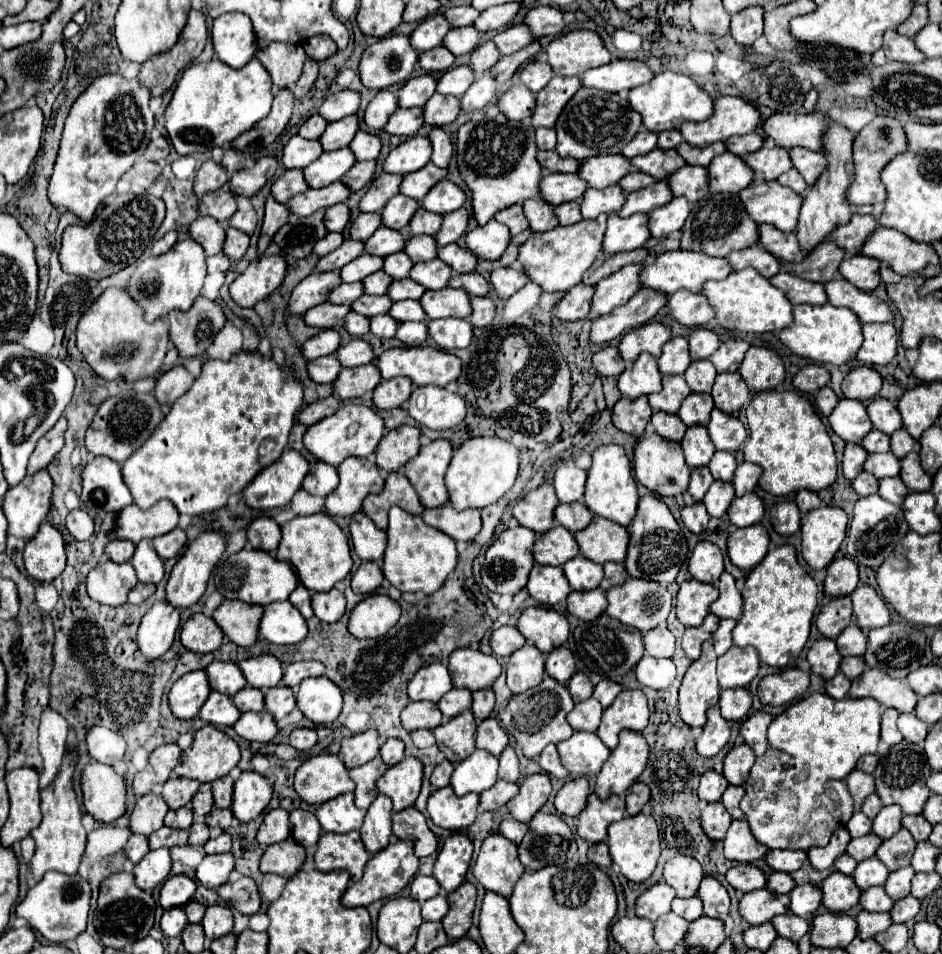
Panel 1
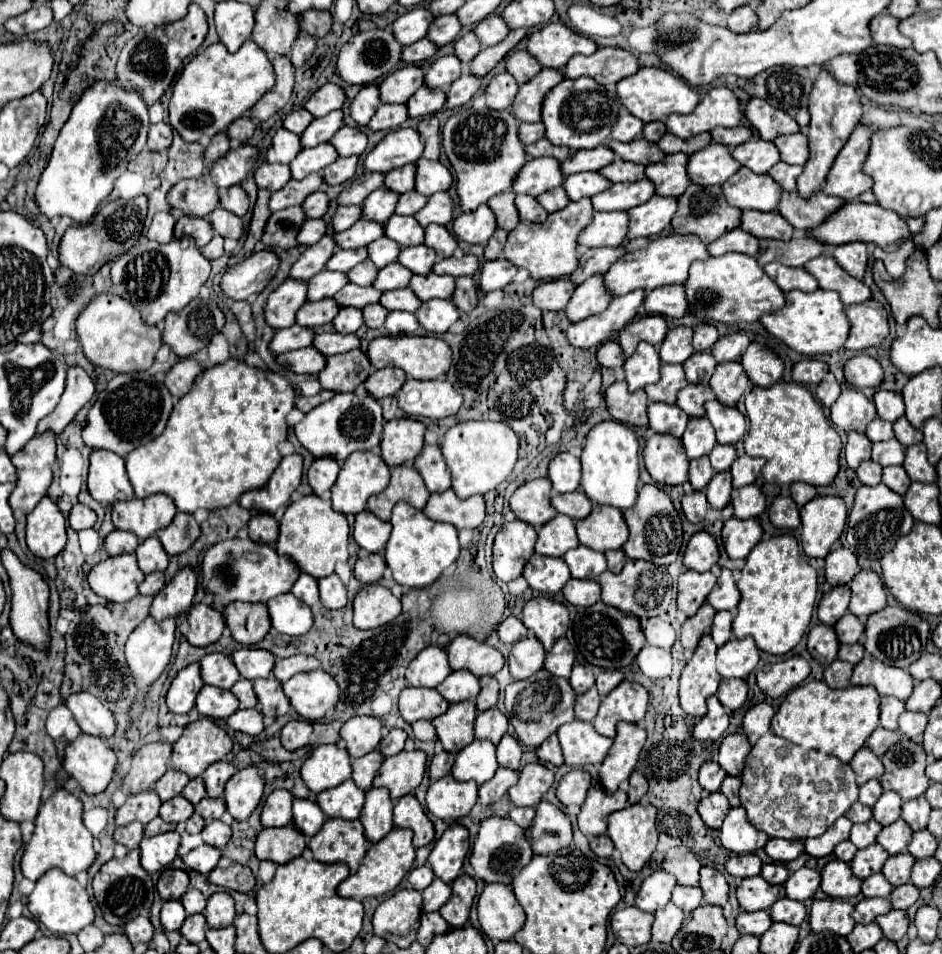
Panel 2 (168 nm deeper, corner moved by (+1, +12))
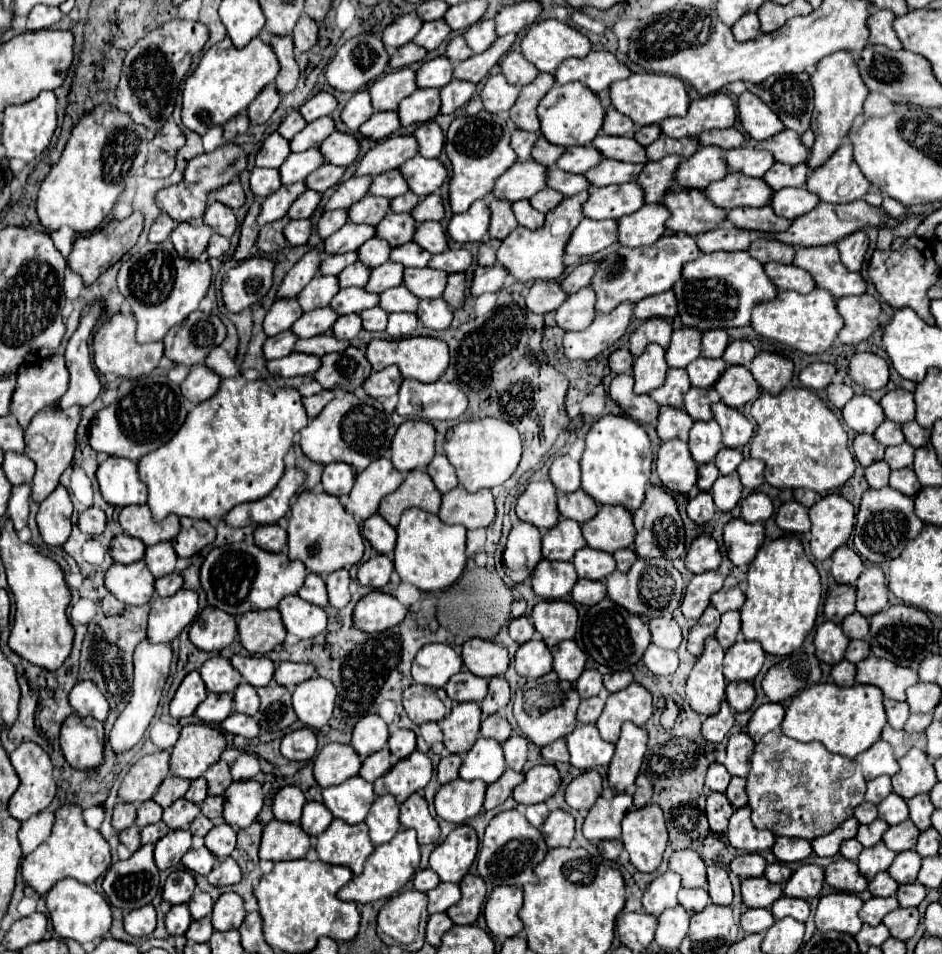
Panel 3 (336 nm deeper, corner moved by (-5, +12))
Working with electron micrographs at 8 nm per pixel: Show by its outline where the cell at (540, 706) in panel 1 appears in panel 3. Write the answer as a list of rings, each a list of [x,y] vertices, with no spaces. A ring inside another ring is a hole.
[[[548,672],[546,676],[540,676],[536,680],[528,680],[514,696],[514,718],[520,726],[520,730],[536,744],[546,746],[558,738],[568,736],[576,728],[576,710],[580,704],[580,696],[576,688],[560,680],[556,672]]]

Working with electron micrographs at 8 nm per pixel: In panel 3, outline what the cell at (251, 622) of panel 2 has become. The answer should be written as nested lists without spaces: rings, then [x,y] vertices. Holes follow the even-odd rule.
[[[256,610],[238,620],[238,636],[250,654],[268,654],[284,642],[286,628],[278,610]]]

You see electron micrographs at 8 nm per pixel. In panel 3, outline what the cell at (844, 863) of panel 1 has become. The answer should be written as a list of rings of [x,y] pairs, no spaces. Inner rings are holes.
[[[850,838],[850,840],[844,840],[842,842],[842,846],[840,846],[840,854],[844,856],[844,858],[848,858],[848,860],[858,860],[858,856],[860,856],[860,852],[862,852],[862,844],[856,840],[856,838]]]

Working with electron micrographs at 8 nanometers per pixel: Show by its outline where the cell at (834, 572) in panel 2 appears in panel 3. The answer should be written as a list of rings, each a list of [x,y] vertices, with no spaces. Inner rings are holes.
[[[840,546],[832,554],[832,576],[836,582],[842,580],[838,584],[854,584],[862,572],[864,572],[862,558],[848,546]]]

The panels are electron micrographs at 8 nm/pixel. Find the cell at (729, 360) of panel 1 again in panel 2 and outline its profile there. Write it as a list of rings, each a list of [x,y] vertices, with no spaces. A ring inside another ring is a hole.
[[[742,332],[726,334],[726,336],[722,336],[722,338],[714,344],[712,356],[716,358],[718,364],[730,362],[730,360],[738,362],[738,360],[742,358],[742,354],[744,354],[744,350],[746,350],[748,344],[750,344],[750,338],[748,338],[746,334],[742,334]]]

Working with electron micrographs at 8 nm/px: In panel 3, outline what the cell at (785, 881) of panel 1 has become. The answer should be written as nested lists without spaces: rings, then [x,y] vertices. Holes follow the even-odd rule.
[[[776,862],[776,864],[768,864],[768,866],[766,866],[764,876],[766,876],[770,882],[782,884],[782,882],[786,882],[786,880],[792,876],[792,872],[790,872],[790,868],[788,868],[786,864]]]

